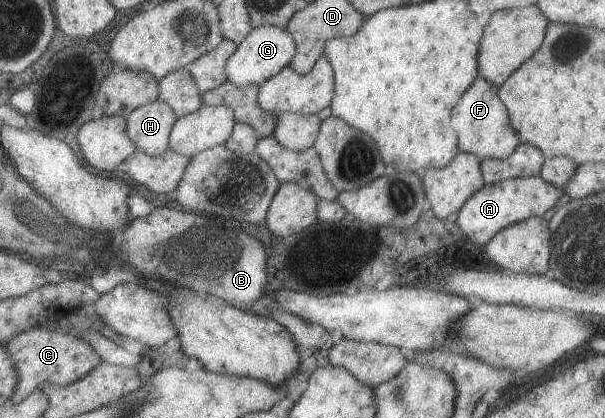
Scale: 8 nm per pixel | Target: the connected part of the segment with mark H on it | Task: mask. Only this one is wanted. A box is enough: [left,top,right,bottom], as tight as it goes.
[127,99,179,157]

